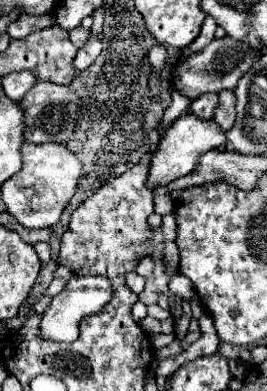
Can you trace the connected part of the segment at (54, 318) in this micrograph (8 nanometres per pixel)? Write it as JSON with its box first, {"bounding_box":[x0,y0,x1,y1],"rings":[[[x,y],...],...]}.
{"bounding_box":[41,275,113,343],"rings":[[[73,275],[65,285],[65,289],[57,297],[53,297],[51,305],[45,309],[41,319],[41,335],[51,341],[67,341],[67,343],[75,341],[79,337],[79,321],[87,315],[99,313],[111,301],[111,295],[113,295],[113,285],[107,277]]]}

